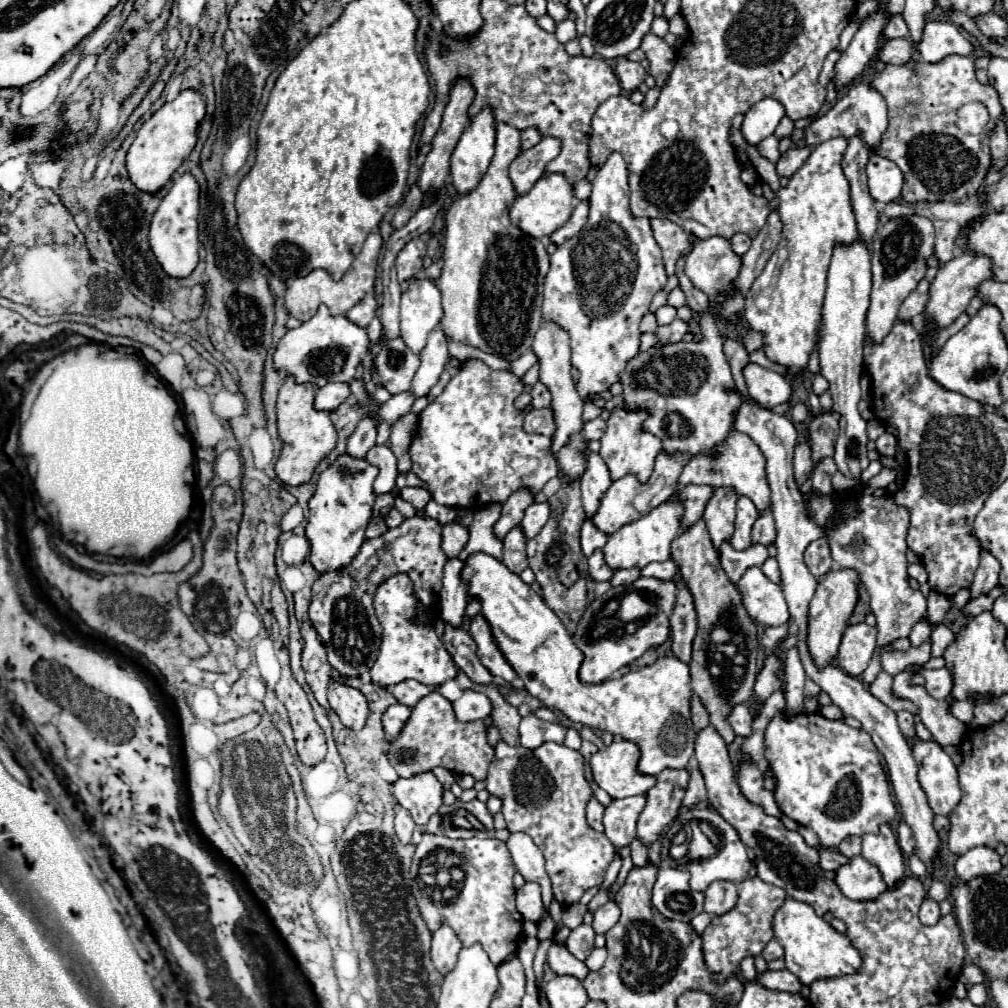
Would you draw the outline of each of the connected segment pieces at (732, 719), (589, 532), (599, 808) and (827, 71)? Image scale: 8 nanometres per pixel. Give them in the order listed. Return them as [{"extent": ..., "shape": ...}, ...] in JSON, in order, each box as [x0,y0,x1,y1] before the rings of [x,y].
[{"extent":[726,704,752,738],"shape":[[[736,704],[736,706],[730,710],[730,714],[728,714],[726,720],[730,722],[730,726],[732,726],[732,730],[736,732],[736,736],[742,736],[742,738],[744,738],[744,736],[750,734],[752,714],[750,714],[750,710],[748,710],[746,704]]]},{"extent":[582,518,608,556],"shape":[[[586,518],[586,522],[582,524],[582,550],[586,556],[590,556],[596,548],[602,548],[602,544],[606,544],[608,536],[604,532],[598,532],[598,528],[594,528],[594,524]]]},{"extent":[586,798,604,832],"shape":[[[592,798],[592,800],[588,802],[586,816],[588,816],[588,824],[590,824],[594,830],[602,832],[602,816],[604,816],[604,806],[602,806],[596,798]]]},{"extent":[818,49,841,87],"shape":[[[835,49],[825,58],[818,78],[818,82],[821,86],[826,87],[828,82],[832,79],[832,76],[834,75],[834,66],[840,57],[840,54],[841,53]]]}]

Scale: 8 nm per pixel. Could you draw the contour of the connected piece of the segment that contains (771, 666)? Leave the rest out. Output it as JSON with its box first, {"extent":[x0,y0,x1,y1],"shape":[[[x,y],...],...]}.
{"extent":[754,654,782,702],"shape":[[[774,654],[768,660],[764,660],[764,668],[758,674],[758,680],[754,684],[754,694],[760,702],[764,702],[774,690],[778,690],[782,686],[780,682],[780,670],[782,670],[782,662],[780,658]]]}

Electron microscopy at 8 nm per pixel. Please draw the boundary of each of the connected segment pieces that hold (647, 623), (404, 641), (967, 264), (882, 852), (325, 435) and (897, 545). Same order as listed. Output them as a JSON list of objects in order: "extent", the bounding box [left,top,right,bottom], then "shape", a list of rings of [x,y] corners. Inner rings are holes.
[{"extent":[574,578,678,684],"shape":[[[638,578],[636,582],[632,582],[630,586],[616,586],[610,588],[610,592],[606,592],[604,596],[600,596],[598,600],[594,600],[584,616],[578,622],[578,630],[574,634],[574,642],[576,646],[584,652],[584,662],[580,668],[580,680],[586,684],[596,684],[602,682],[606,678],[610,678],[618,668],[628,666],[630,662],[634,662],[636,658],[640,658],[646,650],[660,646],[668,640],[670,636],[670,616],[674,610],[674,602],[676,602],[676,594],[678,588],[672,580],[654,580],[654,578]],[[632,590],[638,590],[642,594],[654,594],[656,598],[656,612],[648,614],[648,618],[638,618],[632,622],[620,622],[614,616],[604,616],[604,608],[614,602],[614,600],[622,600],[626,594],[630,594]]]},{"extent":[372,574,460,686],"shape":[[[394,574],[388,576],[374,594],[374,610],[376,618],[382,624],[382,646],[380,656],[372,666],[372,682],[380,686],[394,686],[402,680],[414,678],[422,684],[440,686],[446,680],[452,680],[460,674],[460,668],[454,664],[450,652],[446,652],[442,640],[436,634],[438,616],[434,610],[422,600],[414,596],[414,584],[410,584],[410,578],[406,574]],[[420,614],[426,614],[426,620],[418,620]]]},{"extent":[924,252,992,328],"shape":[[[972,252],[958,254],[938,270],[938,276],[930,286],[930,300],[924,310],[924,318],[936,322],[938,328],[950,326],[958,318],[958,314],[968,308],[968,302],[978,294],[978,284],[988,278],[992,278],[992,260],[988,256],[974,256]]]},{"extent":[862,824,904,888],"shape":[[[888,824],[880,826],[878,834],[866,834],[862,842],[862,856],[878,866],[884,882],[894,888],[904,878],[904,858],[898,840]]]},{"extent":[276,376,336,486],"shape":[[[286,376],[278,392],[278,434],[284,446],[276,462],[276,474],[286,486],[298,486],[308,482],[314,474],[316,464],[336,446],[336,428],[330,420],[330,412],[316,410],[314,396],[316,396],[316,386],[298,384],[294,376]]]},{"extent":[804,490,926,684],"shape":[[[810,490],[804,508],[806,516],[814,524],[818,524],[818,528],[824,530],[836,566],[858,570],[860,580],[864,582],[870,594],[872,614],[876,616],[878,646],[874,658],[870,660],[866,672],[862,674],[862,680],[866,684],[872,684],[876,676],[882,672],[884,648],[898,638],[908,638],[910,628],[926,616],[926,598],[922,596],[920,590],[912,590],[908,584],[910,580],[906,560],[908,552],[906,532],[910,526],[908,508],[894,504],[894,498],[888,494],[878,498],[872,494],[860,494],[860,498],[856,498],[856,504],[858,504],[856,510],[842,512],[842,502],[834,494],[818,496],[818,492]]]}]

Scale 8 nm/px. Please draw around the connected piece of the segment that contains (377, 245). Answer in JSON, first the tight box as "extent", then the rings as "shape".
{"extent":[286,230,382,320],"shape":[[[374,230],[366,242],[362,252],[356,256],[356,260],[352,262],[352,266],[348,268],[348,272],[342,276],[342,280],[334,280],[330,276],[330,272],[318,268],[302,278],[296,278],[290,282],[288,292],[286,292],[286,308],[290,312],[290,316],[298,318],[298,320],[310,320],[310,316],[314,316],[314,312],[318,310],[320,304],[326,304],[330,308],[332,314],[346,314],[352,306],[356,306],[366,294],[374,292],[374,280],[376,280],[376,266],[378,266],[378,256],[382,250],[382,236],[378,230]]]}

